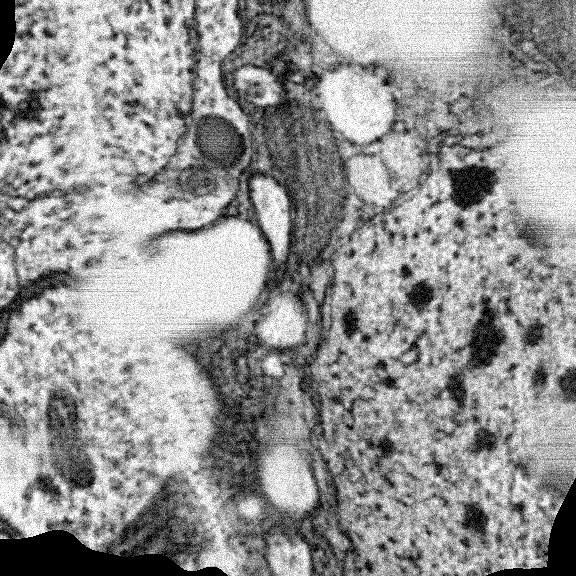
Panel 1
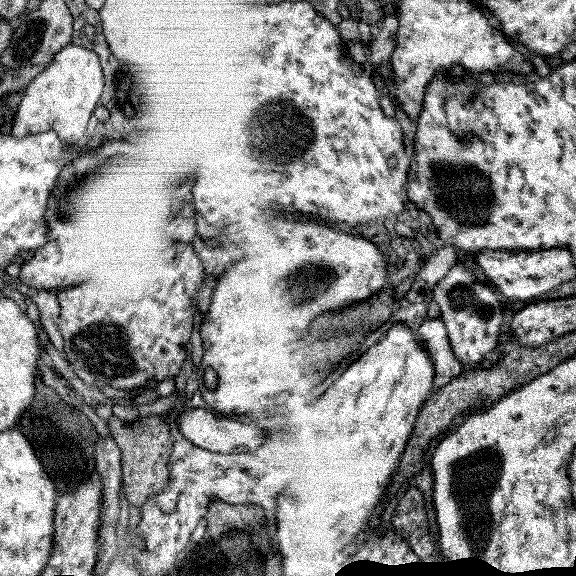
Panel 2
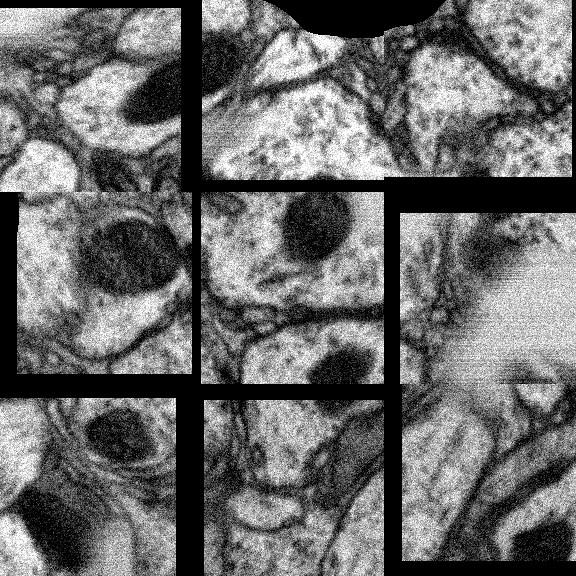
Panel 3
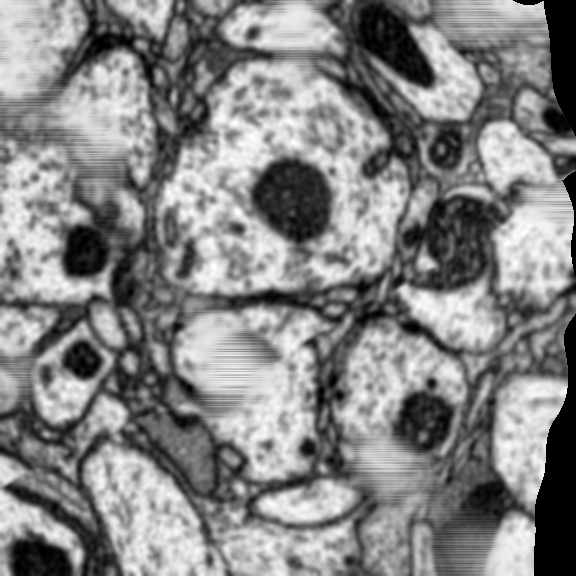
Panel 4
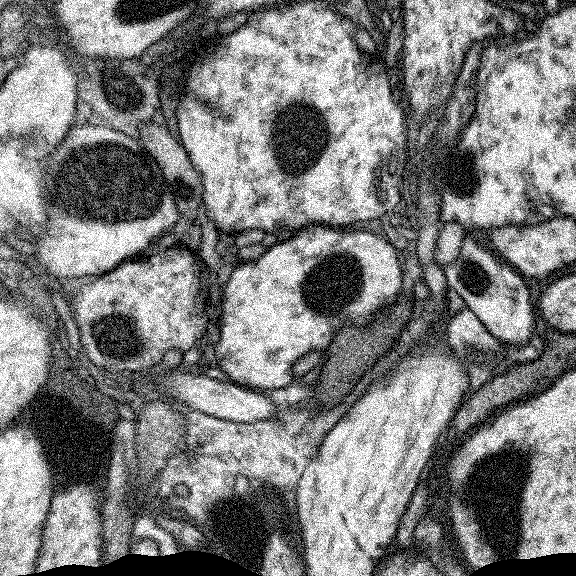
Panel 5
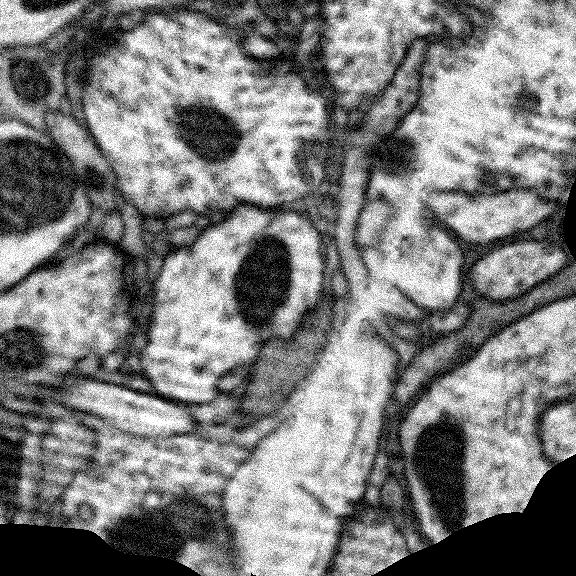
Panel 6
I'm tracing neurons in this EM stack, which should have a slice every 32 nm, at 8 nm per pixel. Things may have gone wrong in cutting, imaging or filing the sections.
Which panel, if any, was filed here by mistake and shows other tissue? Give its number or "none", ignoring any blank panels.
1

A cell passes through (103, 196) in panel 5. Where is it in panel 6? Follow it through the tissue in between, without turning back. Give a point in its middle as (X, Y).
(21, 199)

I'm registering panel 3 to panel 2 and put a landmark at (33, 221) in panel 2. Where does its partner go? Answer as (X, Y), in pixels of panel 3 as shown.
(74, 282)

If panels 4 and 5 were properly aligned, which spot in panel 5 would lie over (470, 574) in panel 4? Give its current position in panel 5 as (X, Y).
(67, 478)

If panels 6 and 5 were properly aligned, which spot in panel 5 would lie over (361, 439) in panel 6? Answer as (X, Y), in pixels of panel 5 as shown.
(401, 474)

